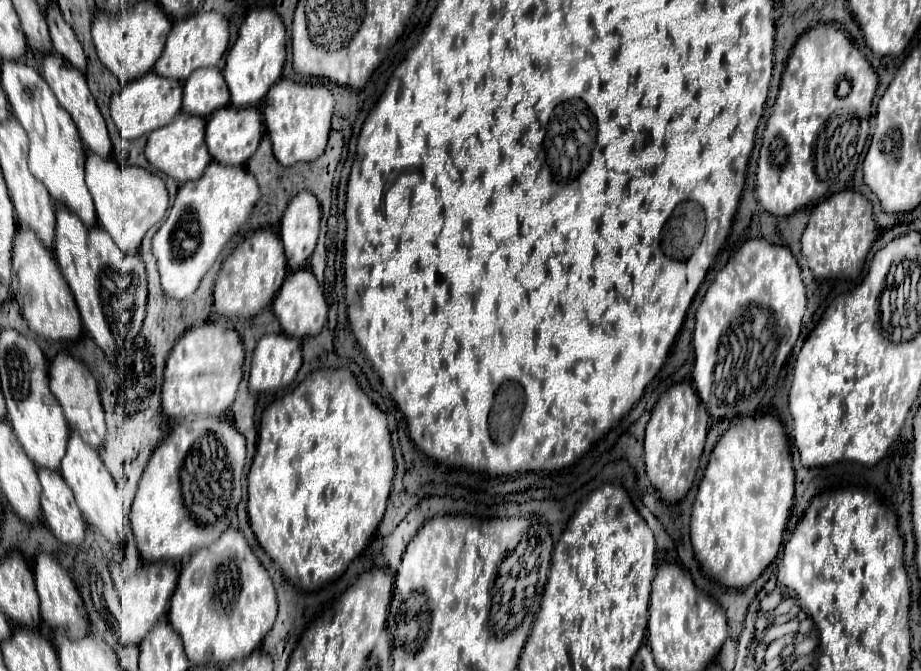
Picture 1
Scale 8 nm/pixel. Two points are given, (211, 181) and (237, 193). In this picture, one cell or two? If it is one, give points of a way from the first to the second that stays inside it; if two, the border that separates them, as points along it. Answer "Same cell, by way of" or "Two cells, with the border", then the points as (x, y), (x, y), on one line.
Same cell, by way of (223, 187)

